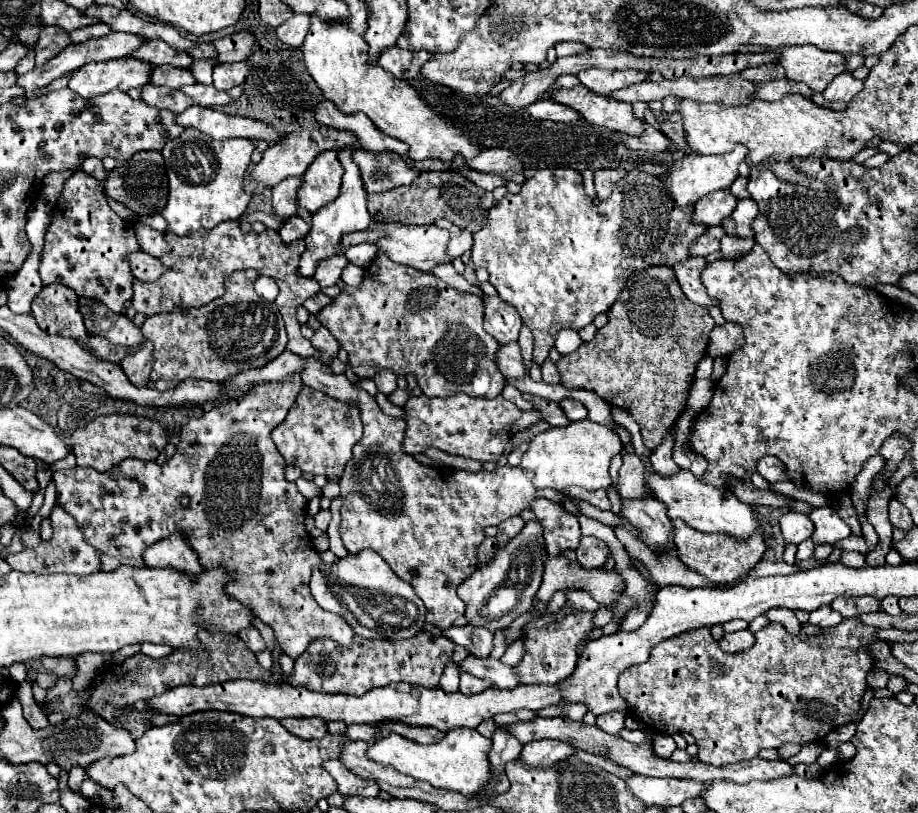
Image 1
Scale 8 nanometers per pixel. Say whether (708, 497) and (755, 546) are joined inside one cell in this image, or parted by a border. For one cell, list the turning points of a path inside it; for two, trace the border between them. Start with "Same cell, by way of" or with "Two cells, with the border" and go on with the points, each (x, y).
Two cells, with the border (704, 533), (715, 534), (716, 532), (720, 532), (732, 535), (732, 538), (747, 538), (749, 535), (755, 534), (755, 531), (759, 530)

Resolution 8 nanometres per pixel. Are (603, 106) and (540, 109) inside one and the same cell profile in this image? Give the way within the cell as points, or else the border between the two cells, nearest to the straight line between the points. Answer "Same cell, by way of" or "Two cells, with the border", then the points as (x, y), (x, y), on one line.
Two cells, with the border (546, 96), (555, 103), (560, 103), (561, 105), (566, 105), (567, 107), (574, 109), (577, 113), (579, 113), (580, 118)

